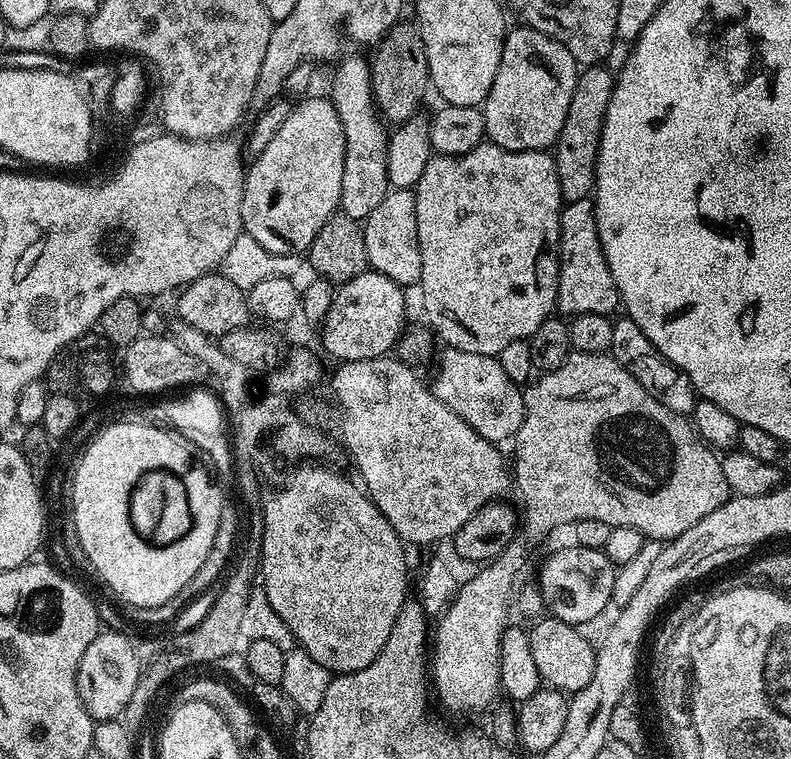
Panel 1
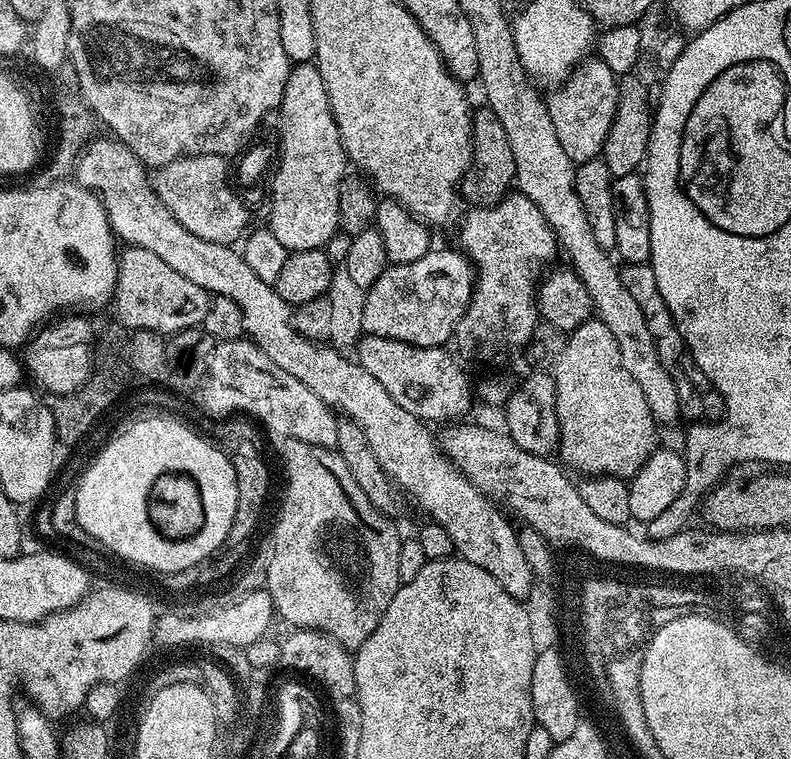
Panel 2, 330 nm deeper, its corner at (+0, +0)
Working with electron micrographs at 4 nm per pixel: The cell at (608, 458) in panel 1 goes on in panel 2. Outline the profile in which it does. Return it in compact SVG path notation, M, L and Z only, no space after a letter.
M593 318L582 322L582 326L578 326L573 332L567 333L564 349L554 369L554 379L556 413L560 427L559 459L573 473L584 472L580 474L585 477L632 477L646 462L646 458L650 458L650 454L656 451L658 425L650 414L650 406L646 406L642 390L636 385L634 378L630 378L626 366L622 366L622 353L618 350L618 341L614 339L614 334L610 334L610 326L606 326L606 322Z

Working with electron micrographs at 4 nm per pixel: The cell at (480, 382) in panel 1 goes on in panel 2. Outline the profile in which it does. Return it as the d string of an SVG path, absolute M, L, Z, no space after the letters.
M366 334L362 338L356 354L357 363L377 378L382 388L407 413L425 423L434 424L462 415L474 402L471 382L469 384L465 372L456 362L457 357L446 352L445 347L414 347L410 343L378 335Z

